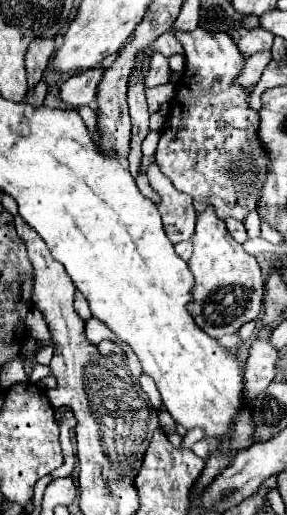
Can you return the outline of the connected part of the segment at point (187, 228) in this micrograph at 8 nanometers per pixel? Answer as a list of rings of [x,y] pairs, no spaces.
[[[151,162],[147,166],[147,178],[151,186],[161,194],[161,202],[157,204],[157,210],[161,212],[165,232],[173,244],[189,240],[195,230],[197,212],[193,208],[193,198],[189,194],[177,190],[165,174],[161,174],[157,162]]]

